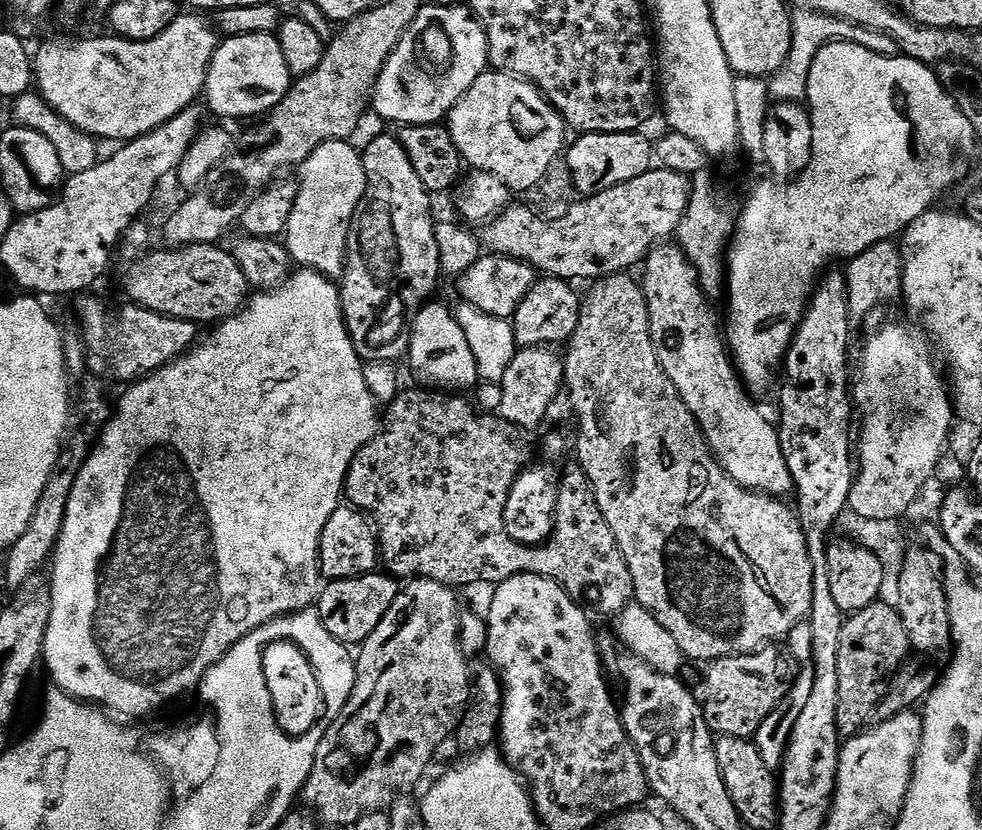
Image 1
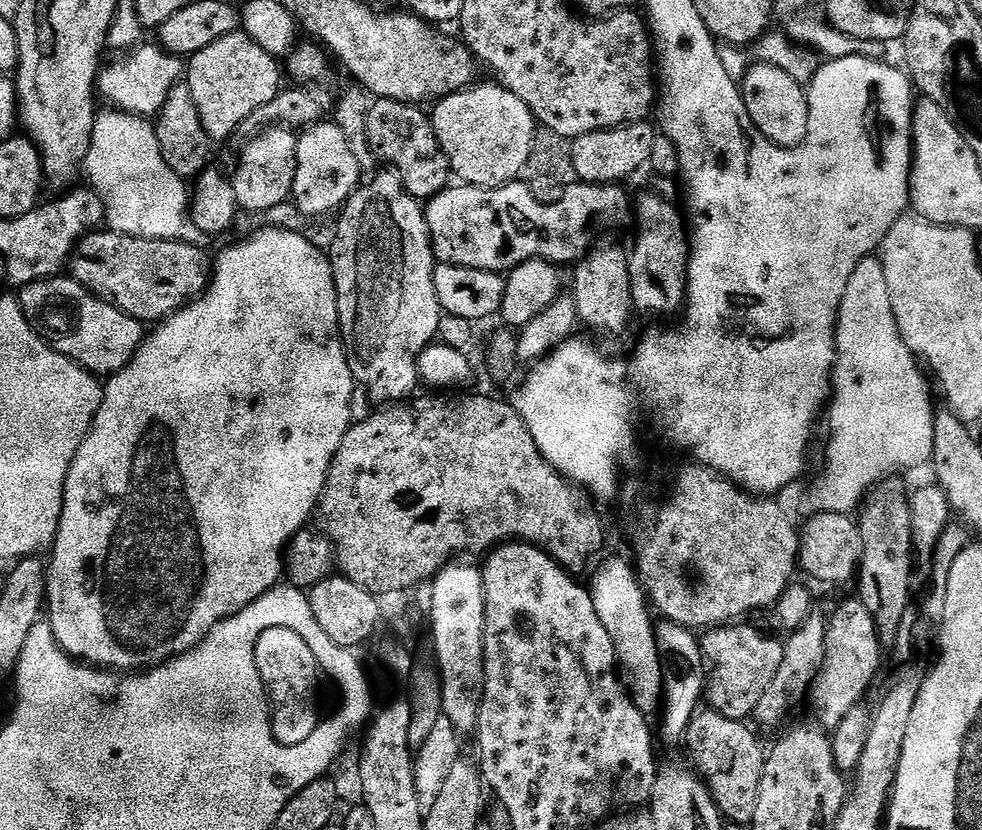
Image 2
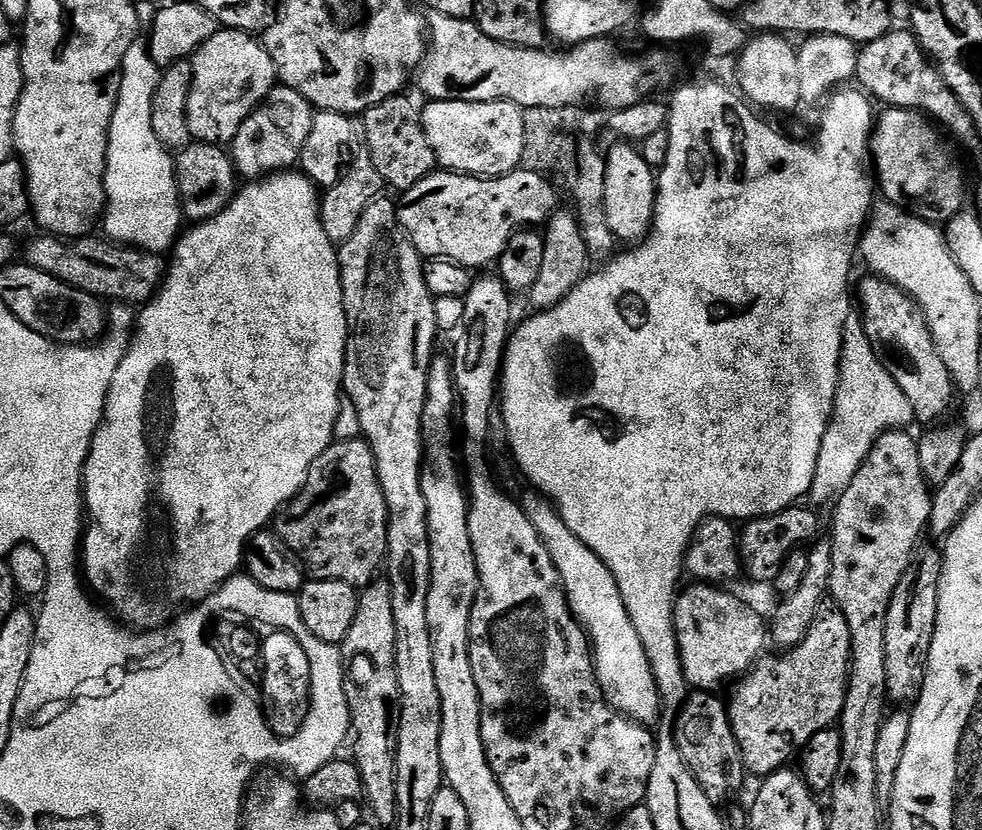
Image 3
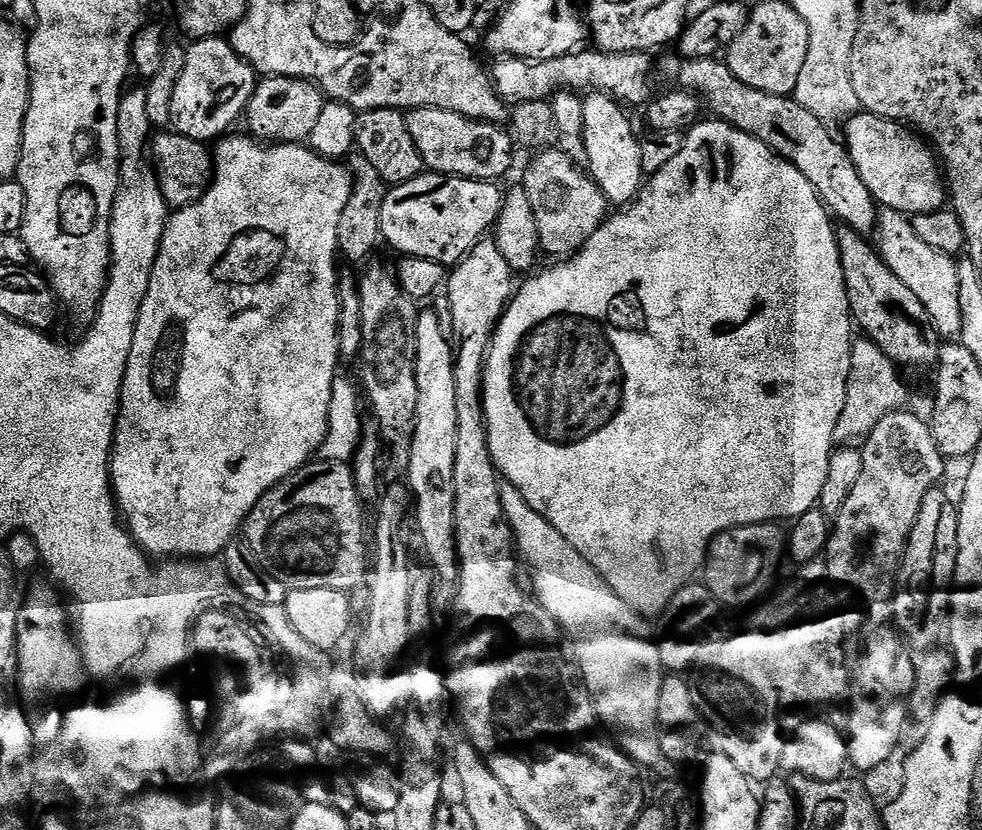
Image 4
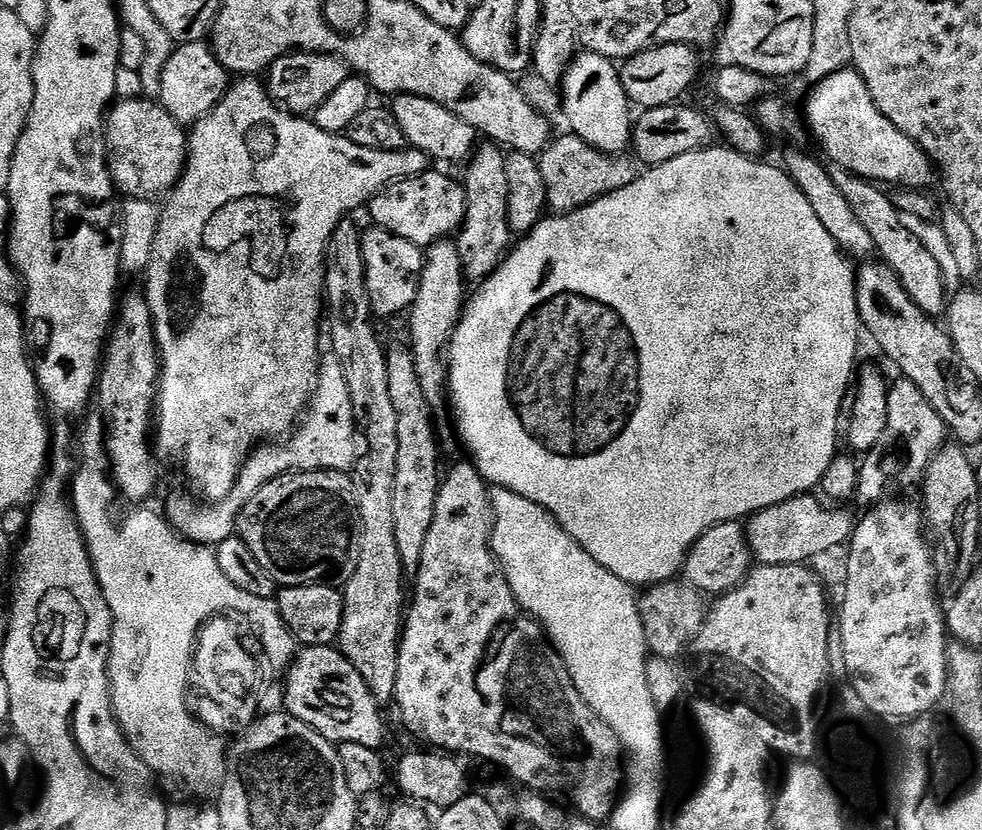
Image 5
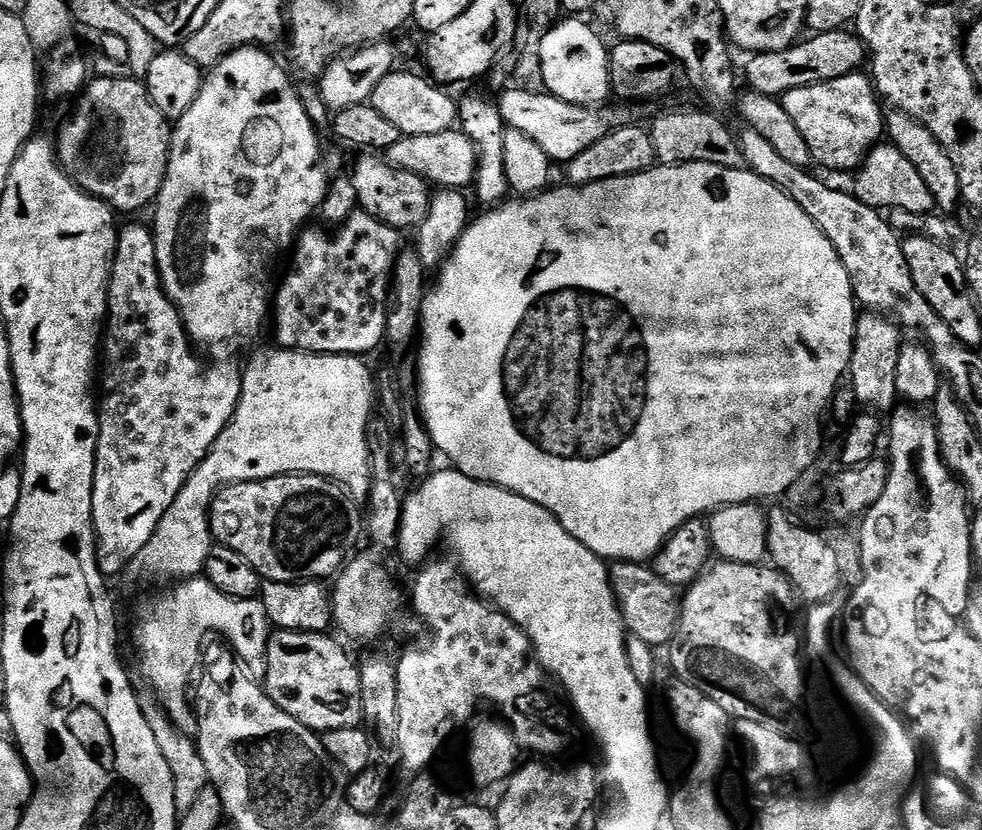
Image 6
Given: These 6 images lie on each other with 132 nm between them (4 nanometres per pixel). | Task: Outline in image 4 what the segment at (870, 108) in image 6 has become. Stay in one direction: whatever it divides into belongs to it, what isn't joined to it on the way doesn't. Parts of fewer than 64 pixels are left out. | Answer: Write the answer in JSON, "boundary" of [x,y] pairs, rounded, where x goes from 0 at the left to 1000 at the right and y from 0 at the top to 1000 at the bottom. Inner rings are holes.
{"boundary":[[[876,133],[863,146],[864,169],[862,177],[868,188],[882,229],[892,240],[896,251],[905,251],[926,263],[938,260],[940,255],[956,255],[963,246],[963,222],[959,216],[959,202],[950,180],[930,155],[918,152],[911,145],[903,145]]]}

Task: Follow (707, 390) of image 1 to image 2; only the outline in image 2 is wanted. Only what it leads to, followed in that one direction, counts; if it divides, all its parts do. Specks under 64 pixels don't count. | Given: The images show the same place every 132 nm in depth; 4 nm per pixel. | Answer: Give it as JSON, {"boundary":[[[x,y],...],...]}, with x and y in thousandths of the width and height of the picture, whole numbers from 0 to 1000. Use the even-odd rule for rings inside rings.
{"boundary":[[[659,234],[652,242],[647,242],[646,260],[652,269],[648,280],[648,290],[642,298],[642,340],[644,341],[644,365],[649,377],[657,376],[660,381],[684,381],[698,370],[701,355],[701,310],[703,307],[703,280],[696,259],[687,255],[688,251],[667,234]]]}

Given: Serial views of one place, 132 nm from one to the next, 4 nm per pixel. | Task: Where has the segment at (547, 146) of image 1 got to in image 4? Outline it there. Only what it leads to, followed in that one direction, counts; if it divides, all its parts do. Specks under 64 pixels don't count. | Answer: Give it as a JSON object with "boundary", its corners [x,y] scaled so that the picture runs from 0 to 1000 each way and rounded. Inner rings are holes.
{"boundary":[[[422,130],[414,136],[413,143],[418,166],[422,166],[422,176],[426,176],[430,186],[433,204],[455,212],[505,219],[521,202],[523,169],[510,151],[481,145],[449,130]]]}

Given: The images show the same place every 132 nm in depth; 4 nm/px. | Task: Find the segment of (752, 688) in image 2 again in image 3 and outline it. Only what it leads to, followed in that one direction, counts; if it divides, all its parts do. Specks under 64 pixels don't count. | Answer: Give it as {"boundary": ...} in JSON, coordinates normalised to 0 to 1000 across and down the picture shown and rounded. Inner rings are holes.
{"boundary":[[[712,701],[698,707],[688,719],[686,754],[695,807],[702,825],[709,831],[729,831],[744,814],[754,817],[775,794],[774,784],[784,761],[777,747],[764,729],[749,718],[737,713],[736,707]]]}

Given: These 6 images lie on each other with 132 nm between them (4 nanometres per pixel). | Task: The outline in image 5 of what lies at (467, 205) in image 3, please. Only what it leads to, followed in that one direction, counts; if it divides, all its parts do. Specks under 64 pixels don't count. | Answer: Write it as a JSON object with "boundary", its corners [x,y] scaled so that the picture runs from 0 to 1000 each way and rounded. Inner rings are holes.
{"boundary":[[[437,205],[428,212],[395,223],[377,242],[378,251],[378,269],[382,273],[392,275],[397,282],[405,282],[405,287],[413,287],[413,292],[422,292],[435,301],[447,289],[455,289],[467,281],[475,258],[475,234],[467,216],[459,217],[452,207]]]}

